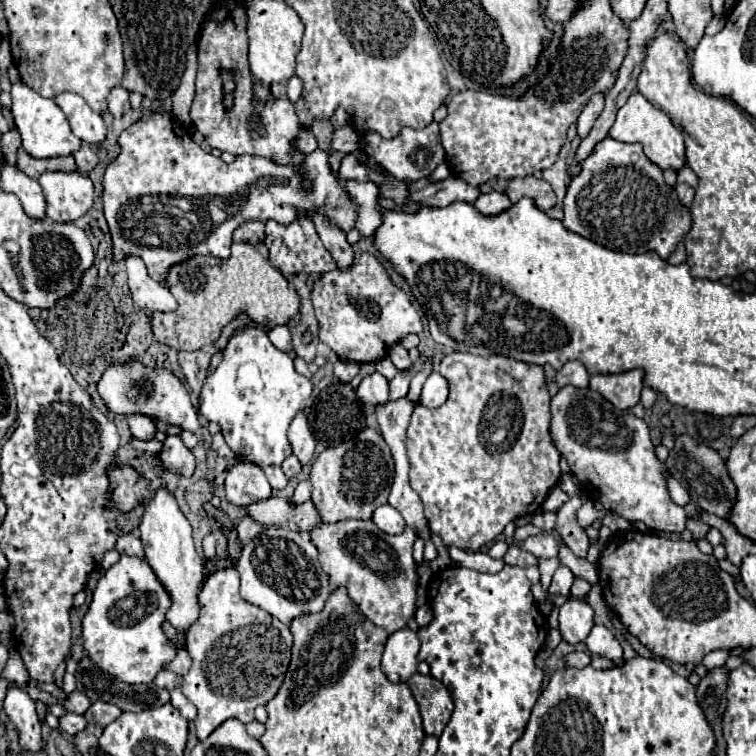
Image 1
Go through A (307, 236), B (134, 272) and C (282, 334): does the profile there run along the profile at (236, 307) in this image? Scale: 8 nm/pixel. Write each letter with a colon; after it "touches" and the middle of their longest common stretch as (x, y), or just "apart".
A: touches (274, 266)
B: touches (174, 298)
C: touches (277, 326)

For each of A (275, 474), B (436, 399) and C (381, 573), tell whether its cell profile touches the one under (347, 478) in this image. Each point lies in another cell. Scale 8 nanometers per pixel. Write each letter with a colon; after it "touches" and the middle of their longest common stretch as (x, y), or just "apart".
A: apart
B: apart
C: touches (346, 518)

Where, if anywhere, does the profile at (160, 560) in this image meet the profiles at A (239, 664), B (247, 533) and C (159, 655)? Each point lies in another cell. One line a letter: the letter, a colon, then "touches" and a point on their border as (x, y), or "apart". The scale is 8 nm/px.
A: touches (198, 614)
B: apart
C: touches (161, 585)

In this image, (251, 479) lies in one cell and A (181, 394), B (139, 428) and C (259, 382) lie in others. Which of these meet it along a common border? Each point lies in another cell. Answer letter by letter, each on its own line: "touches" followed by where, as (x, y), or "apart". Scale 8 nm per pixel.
A: apart
B: apart
C: touches (255, 464)

